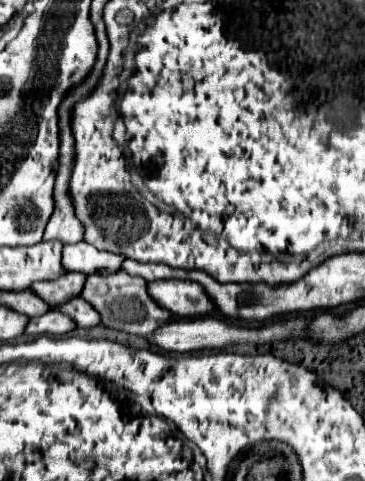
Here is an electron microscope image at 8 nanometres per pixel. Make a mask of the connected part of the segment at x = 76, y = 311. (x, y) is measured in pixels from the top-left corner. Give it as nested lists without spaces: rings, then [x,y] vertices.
[[[72,298],[72,300],[66,300],[64,304],[52,304],[50,310],[60,310],[62,314],[70,316],[78,328],[90,328],[90,326],[96,326],[100,324],[100,316],[98,312],[82,298]]]

